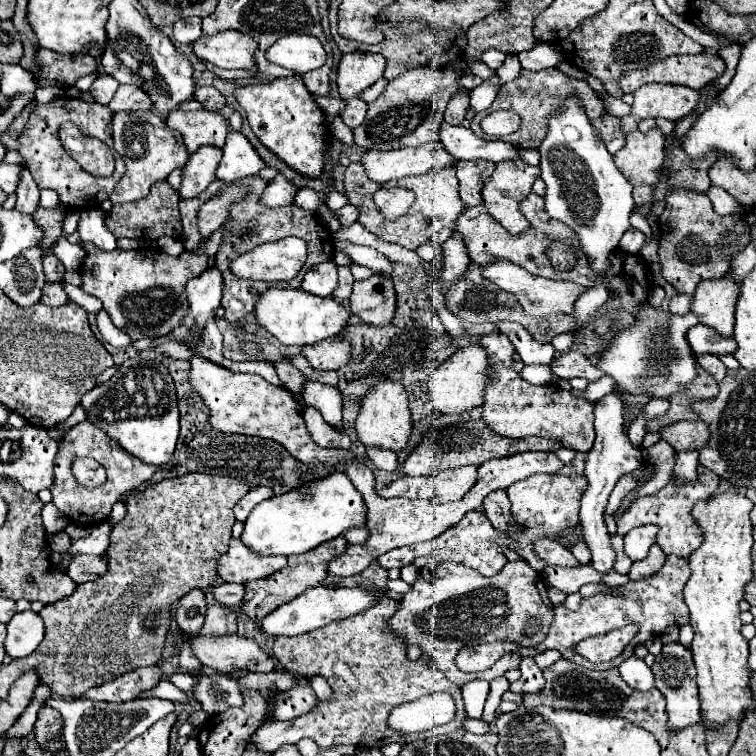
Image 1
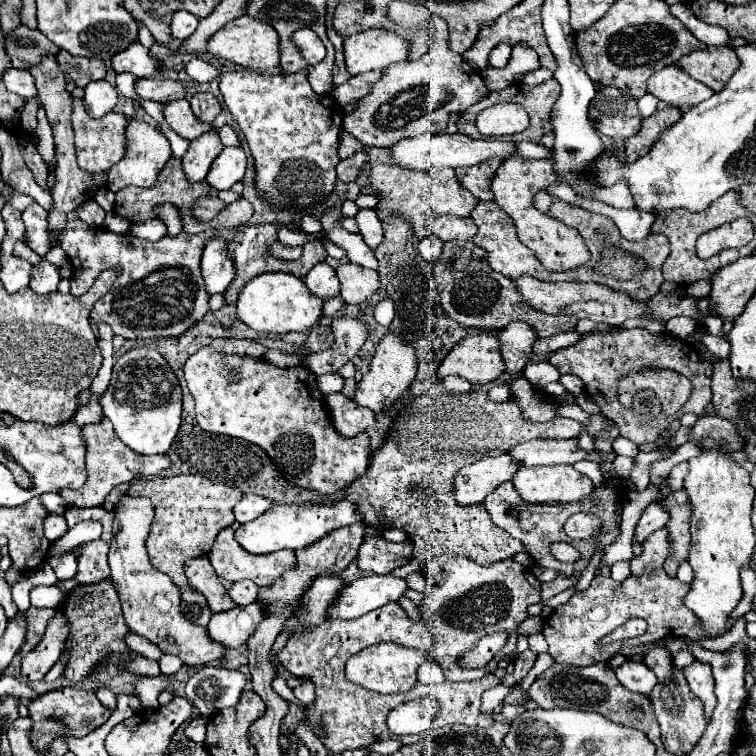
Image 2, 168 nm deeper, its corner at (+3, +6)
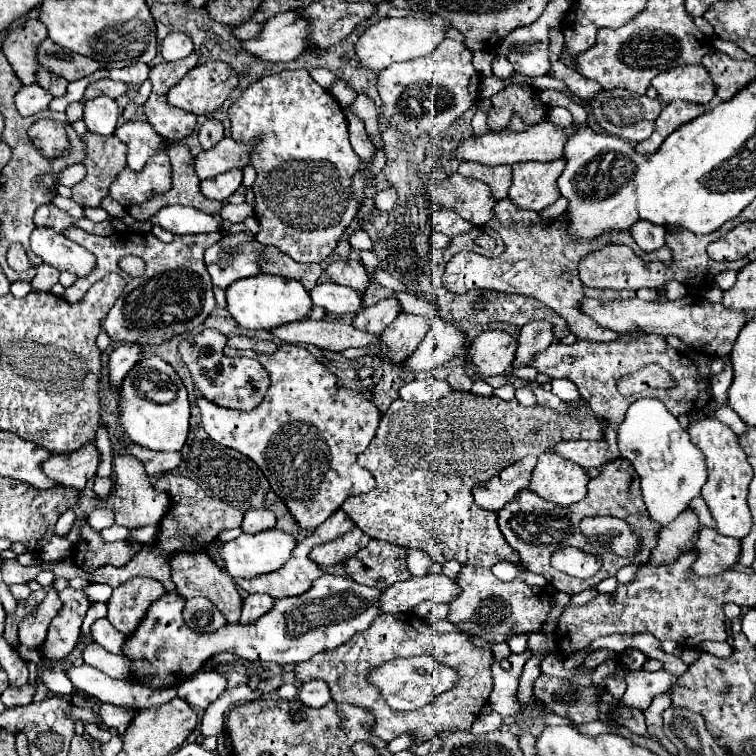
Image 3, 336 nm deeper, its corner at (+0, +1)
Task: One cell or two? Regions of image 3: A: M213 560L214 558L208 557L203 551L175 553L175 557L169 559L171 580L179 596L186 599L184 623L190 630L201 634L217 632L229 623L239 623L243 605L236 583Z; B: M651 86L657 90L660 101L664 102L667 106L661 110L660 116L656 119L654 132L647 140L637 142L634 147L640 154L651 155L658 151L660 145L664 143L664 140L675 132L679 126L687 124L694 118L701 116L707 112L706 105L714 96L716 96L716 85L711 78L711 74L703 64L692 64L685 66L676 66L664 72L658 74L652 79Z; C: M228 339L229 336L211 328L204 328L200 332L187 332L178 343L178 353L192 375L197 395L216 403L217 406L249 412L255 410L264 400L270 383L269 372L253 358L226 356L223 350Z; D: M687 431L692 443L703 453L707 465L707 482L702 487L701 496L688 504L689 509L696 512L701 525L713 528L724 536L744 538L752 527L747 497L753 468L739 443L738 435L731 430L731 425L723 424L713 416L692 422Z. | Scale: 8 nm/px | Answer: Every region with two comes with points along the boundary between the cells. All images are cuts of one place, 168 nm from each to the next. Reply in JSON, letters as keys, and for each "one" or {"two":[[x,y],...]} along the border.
{"A":{"two":[[186,599],[195,596],[206,597],[228,623]]},"B":{"two":[[667,105],[675,99],[704,105]]},"C":"one","D":{"two":[[701,495],[715,521],[715,528]]}}

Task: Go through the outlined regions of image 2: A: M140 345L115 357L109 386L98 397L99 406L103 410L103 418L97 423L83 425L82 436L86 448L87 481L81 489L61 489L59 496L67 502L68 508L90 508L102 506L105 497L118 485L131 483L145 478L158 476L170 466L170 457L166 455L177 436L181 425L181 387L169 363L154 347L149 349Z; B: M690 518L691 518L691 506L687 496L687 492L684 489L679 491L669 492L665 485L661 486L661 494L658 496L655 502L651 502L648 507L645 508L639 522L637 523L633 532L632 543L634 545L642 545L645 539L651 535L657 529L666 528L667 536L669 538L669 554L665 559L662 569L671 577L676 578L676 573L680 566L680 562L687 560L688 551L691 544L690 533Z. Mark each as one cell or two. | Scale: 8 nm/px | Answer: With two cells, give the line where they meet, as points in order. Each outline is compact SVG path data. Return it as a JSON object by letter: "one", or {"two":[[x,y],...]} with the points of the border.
{"A":{"two":[[103,416],[110,420],[114,432],[137,452],[142,454],[165,454]]},"B":{"two":[[670,494],[659,503],[668,514],[668,519],[664,524],[665,527]]}}

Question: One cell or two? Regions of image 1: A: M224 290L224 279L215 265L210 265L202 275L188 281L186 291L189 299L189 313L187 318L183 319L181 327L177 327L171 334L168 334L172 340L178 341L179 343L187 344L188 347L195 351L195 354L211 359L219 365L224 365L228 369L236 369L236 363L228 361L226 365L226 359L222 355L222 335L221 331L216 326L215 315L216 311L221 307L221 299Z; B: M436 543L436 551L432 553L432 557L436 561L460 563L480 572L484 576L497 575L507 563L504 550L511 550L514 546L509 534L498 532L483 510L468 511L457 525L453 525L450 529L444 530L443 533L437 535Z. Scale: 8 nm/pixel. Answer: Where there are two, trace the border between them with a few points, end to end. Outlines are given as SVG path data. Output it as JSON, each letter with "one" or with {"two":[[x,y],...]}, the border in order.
{"A":"one","B":"one"}

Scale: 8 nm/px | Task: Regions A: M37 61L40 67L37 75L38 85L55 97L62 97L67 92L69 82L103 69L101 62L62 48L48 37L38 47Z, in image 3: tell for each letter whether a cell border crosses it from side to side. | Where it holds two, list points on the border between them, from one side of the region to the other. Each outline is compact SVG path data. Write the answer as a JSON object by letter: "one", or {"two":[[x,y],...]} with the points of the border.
{"A":{"two":[[40,68],[50,69],[68,82]]}}

